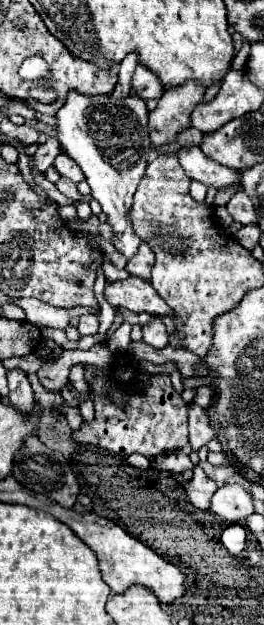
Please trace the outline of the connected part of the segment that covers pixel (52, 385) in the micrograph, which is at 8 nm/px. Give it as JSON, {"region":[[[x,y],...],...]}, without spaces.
{"region":[[[64,351],[62,357],[46,361],[38,371],[38,377],[42,377],[42,387],[50,393],[60,391],[66,385],[68,371],[74,363],[92,363],[86,353],[88,351]]]}

